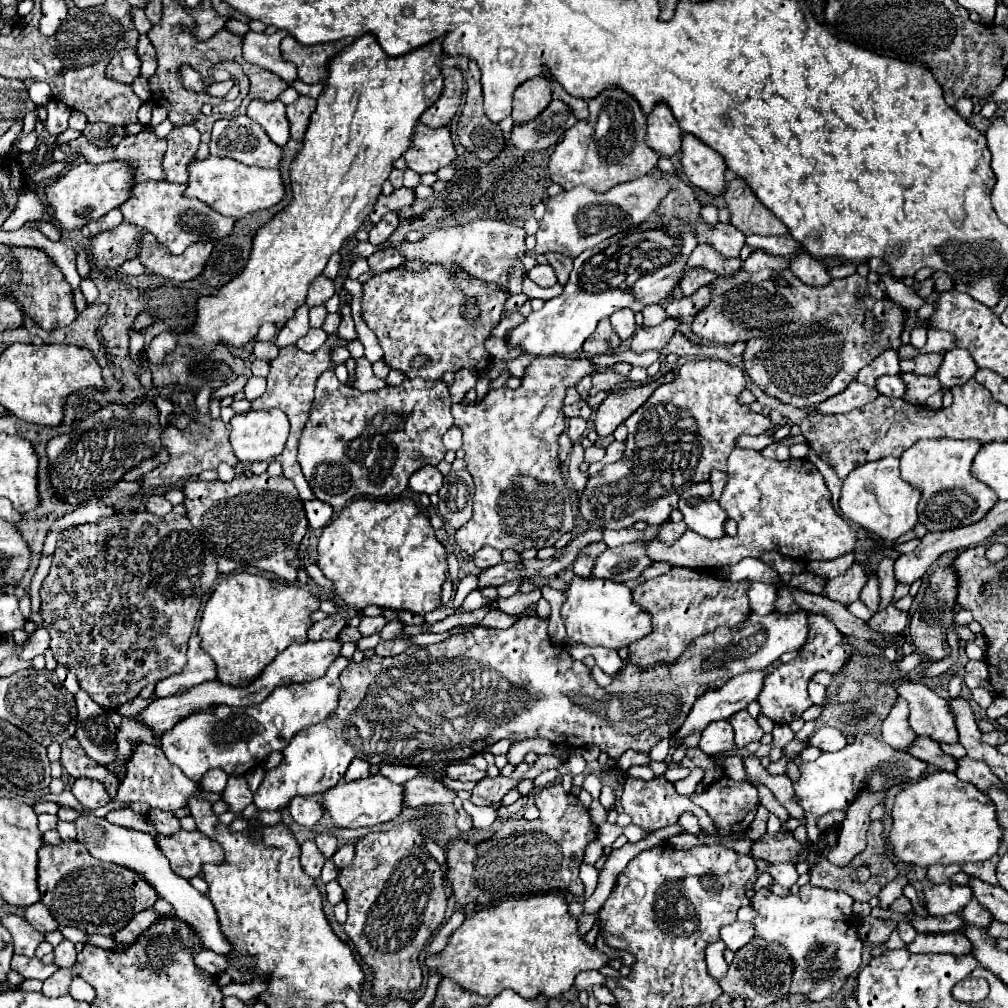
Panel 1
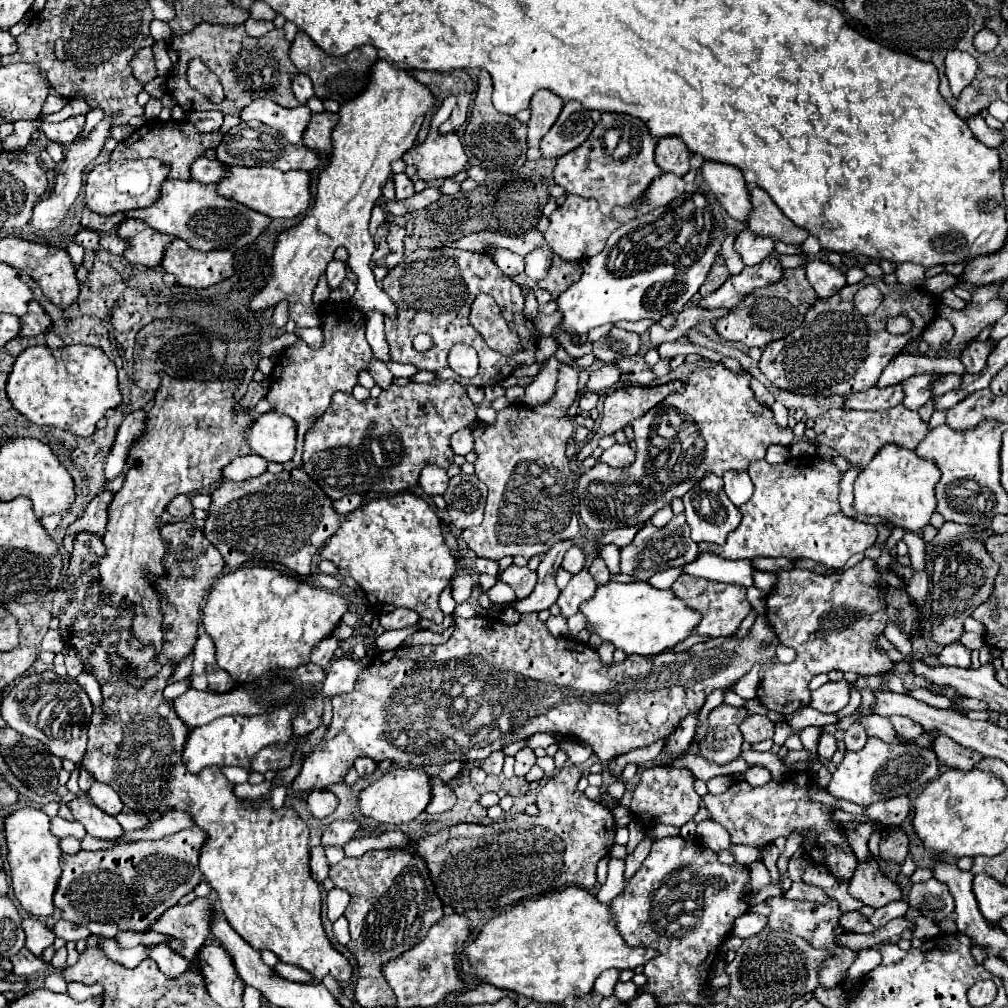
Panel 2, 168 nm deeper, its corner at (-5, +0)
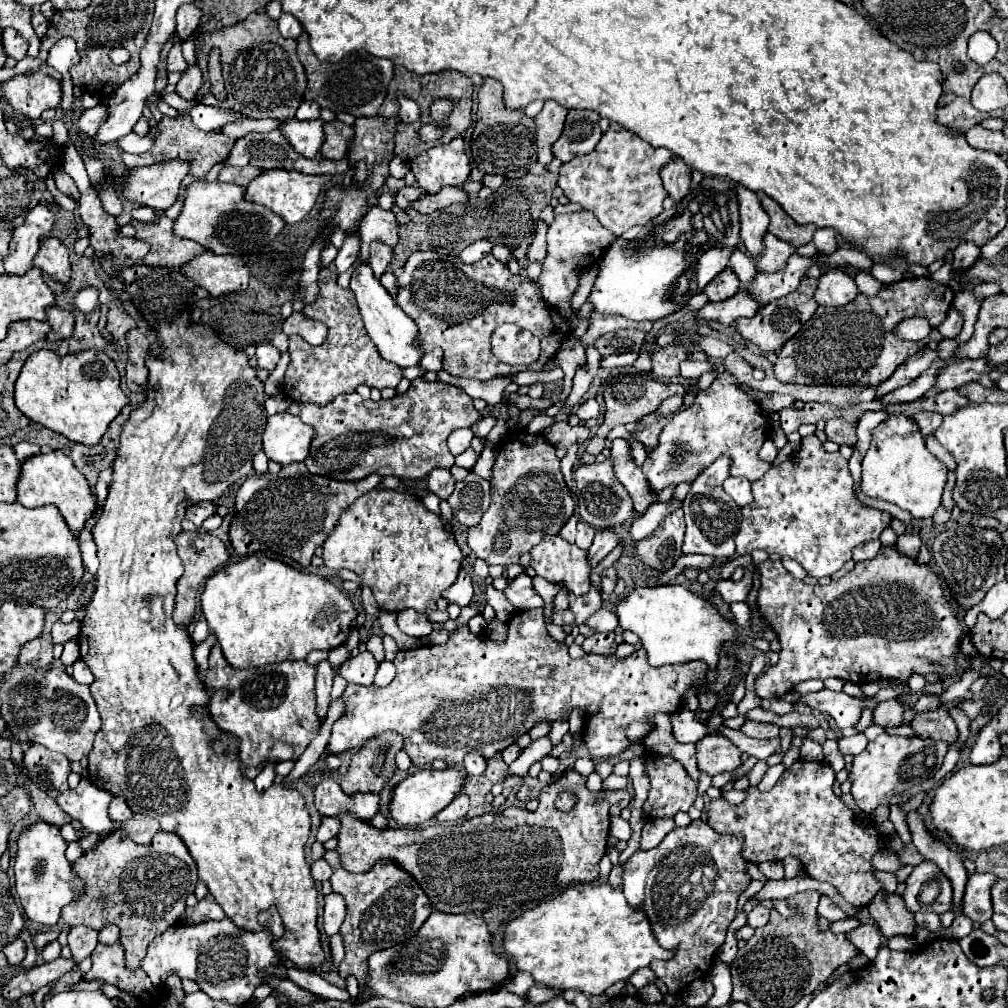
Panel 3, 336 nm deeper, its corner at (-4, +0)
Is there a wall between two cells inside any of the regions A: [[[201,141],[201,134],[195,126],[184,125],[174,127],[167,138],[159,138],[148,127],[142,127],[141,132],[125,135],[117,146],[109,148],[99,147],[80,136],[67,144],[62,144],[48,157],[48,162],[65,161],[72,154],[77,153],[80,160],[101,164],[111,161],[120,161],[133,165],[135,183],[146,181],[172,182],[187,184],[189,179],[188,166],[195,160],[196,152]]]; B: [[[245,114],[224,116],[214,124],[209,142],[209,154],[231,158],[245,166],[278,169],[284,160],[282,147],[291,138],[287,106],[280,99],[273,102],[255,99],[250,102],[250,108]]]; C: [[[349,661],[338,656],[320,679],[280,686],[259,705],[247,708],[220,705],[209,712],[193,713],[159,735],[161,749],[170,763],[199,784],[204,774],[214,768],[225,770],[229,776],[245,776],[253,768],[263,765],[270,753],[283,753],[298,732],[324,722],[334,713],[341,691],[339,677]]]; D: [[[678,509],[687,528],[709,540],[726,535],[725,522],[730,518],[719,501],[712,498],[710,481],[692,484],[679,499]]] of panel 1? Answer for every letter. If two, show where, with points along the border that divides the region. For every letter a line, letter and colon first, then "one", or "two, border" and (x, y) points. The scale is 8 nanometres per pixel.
A: two, border (167, 138), (162, 159), (165, 178)
B: two, border (246, 115), (249, 115), (281, 147)
C: one
D: one

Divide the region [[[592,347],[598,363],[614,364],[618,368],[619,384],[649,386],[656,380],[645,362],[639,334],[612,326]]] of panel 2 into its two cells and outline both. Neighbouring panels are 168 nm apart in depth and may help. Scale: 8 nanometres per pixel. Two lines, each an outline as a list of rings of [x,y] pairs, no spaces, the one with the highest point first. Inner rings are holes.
[[[612,326],[608,334],[593,342],[592,347],[598,363],[612,364],[642,352],[642,337],[637,333]]]
[[[643,352],[617,360],[612,364],[618,368],[620,373],[619,384],[625,386],[649,386],[656,380],[656,376],[645,362]]]

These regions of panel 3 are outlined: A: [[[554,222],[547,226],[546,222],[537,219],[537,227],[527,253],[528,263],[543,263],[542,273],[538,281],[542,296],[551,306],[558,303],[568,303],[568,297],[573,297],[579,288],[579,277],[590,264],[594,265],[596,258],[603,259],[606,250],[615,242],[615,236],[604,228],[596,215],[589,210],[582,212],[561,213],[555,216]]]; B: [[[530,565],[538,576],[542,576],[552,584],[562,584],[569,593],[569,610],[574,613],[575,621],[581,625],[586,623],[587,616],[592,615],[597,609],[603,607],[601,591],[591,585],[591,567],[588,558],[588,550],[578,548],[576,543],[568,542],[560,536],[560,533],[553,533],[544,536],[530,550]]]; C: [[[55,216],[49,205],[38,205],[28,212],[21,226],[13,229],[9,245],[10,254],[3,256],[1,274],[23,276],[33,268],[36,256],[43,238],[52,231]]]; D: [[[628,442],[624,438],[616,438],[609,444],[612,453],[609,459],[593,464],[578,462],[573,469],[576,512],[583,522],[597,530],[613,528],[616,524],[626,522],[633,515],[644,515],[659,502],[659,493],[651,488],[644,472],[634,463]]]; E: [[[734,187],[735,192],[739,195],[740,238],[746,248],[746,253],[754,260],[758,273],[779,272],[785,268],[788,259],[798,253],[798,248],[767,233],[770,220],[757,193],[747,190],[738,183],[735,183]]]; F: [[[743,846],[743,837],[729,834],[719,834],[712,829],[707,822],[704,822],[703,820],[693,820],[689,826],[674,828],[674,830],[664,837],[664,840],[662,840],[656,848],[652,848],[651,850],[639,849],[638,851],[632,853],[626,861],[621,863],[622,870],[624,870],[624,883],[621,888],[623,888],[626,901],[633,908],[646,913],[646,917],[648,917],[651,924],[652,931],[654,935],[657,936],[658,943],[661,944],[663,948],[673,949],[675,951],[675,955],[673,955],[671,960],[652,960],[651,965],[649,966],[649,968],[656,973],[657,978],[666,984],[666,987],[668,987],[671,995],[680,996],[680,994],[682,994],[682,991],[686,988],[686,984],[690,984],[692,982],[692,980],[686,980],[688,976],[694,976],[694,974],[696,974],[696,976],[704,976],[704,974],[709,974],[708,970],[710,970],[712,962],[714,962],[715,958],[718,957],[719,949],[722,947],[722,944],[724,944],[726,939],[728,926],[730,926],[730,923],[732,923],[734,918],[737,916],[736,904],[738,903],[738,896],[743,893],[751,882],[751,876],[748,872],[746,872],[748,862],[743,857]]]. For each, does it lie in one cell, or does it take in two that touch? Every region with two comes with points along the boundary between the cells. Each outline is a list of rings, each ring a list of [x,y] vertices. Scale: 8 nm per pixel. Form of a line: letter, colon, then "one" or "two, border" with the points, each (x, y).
A: two, border (549, 226), (546, 230), (546, 254), (543, 263)
B: two, border (591, 585), (585, 594), (575, 595), (569, 593)
C: one
D: two, border (610, 458), (612, 471), (627, 491), (636, 514)
E: two, border (767, 233), (764, 236), (764, 250), (760, 255), (752, 257)
F: one

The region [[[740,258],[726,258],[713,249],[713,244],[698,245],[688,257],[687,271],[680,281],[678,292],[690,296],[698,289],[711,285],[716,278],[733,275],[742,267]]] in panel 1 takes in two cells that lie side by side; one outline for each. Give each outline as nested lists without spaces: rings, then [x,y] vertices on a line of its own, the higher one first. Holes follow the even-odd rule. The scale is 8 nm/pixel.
[[[705,243],[698,245],[688,257],[687,269],[701,267],[715,272],[719,277],[726,277],[740,270],[742,264],[740,258],[726,258],[722,253],[713,249],[713,244]]]
[[[701,267],[687,269],[680,281],[678,292],[681,296],[690,296],[698,289],[711,285],[711,282],[714,282],[716,278],[719,278],[718,274],[711,272],[711,270],[705,270]]]

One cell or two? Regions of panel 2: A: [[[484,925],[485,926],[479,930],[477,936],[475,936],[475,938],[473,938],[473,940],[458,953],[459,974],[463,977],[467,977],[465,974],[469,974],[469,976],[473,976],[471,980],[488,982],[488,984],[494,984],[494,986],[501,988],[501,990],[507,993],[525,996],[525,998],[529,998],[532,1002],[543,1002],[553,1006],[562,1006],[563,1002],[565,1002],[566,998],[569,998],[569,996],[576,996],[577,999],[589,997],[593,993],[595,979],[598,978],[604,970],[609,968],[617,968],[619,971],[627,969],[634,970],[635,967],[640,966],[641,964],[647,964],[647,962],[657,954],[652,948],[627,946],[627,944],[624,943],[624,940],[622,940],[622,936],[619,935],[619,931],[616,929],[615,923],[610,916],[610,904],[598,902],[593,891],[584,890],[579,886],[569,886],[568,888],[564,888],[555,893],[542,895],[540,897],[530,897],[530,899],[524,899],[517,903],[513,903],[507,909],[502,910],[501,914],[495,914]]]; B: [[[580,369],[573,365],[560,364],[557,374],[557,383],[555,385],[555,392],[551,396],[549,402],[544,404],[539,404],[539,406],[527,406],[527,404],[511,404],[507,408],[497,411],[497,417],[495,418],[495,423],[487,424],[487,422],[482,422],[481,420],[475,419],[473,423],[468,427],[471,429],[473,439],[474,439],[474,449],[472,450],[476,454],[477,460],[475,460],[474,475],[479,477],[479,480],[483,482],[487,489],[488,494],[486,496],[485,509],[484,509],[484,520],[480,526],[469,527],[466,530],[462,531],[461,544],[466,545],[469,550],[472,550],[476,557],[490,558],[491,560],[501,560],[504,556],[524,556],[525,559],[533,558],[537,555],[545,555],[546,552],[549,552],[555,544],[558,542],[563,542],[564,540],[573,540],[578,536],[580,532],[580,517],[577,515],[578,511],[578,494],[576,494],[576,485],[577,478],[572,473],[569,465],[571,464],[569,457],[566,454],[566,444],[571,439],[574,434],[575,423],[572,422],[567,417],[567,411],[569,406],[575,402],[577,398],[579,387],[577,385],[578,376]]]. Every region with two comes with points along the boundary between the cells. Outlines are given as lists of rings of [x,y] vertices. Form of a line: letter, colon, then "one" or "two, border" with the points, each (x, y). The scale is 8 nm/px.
A: one
B: one

